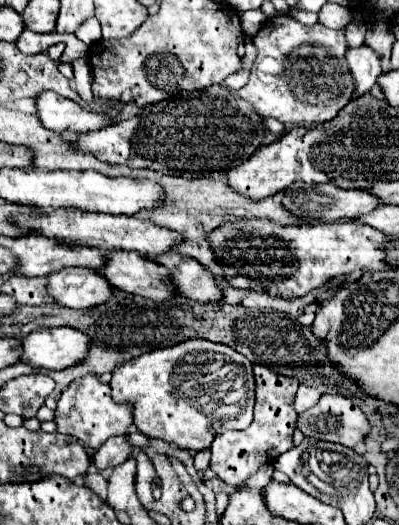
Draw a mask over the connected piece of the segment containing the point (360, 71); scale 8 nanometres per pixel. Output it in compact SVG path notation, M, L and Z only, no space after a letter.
M358 46L358 48L350 48L346 52L346 62L348 62L350 74L356 84L352 98L370 92L370 88L376 84L378 76L382 74L378 54L372 52L368 46Z

